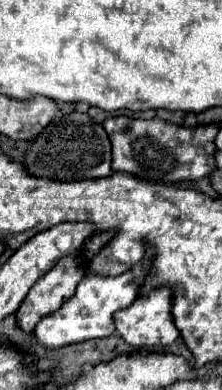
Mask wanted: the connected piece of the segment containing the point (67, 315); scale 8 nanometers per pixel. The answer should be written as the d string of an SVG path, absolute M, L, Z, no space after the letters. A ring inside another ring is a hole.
M148 247L144 259L132 267L132 271L126 271L124 275L116 277L100 277L100 275L86 275L82 283L78 285L72 299L68 299L56 313L44 317L36 329L34 335L44 347L64 347L70 343L80 343L88 339L102 339L114 333L114 313L118 309L128 307L136 297L144 283L144 275L148 275L148 263L152 263L154 249Z

